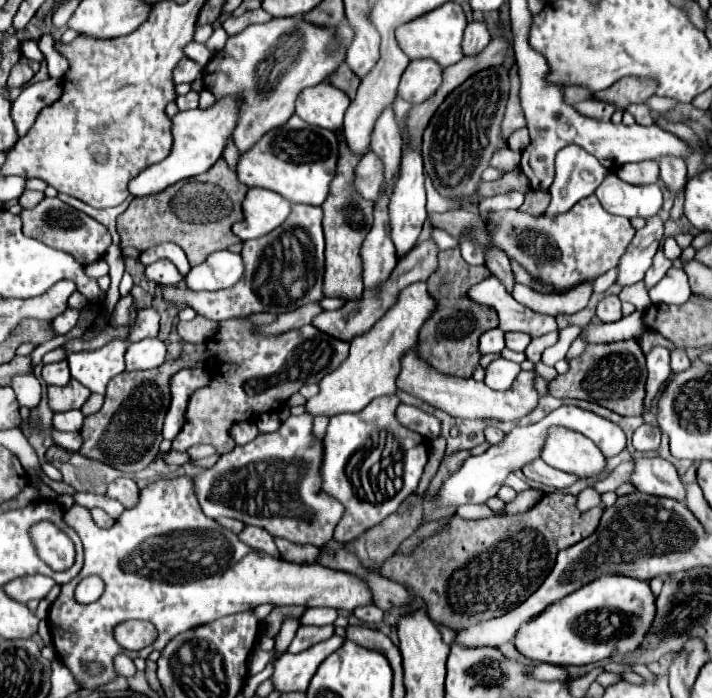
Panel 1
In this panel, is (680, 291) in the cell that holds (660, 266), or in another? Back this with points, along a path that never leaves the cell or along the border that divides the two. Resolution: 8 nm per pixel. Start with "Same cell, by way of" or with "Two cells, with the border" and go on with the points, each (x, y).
Two cells, with the border (649, 290), (652, 290), (652, 287), (655, 287), (664, 278), (664, 275), (667, 275), (668, 269), (671, 269), (673, 266)

